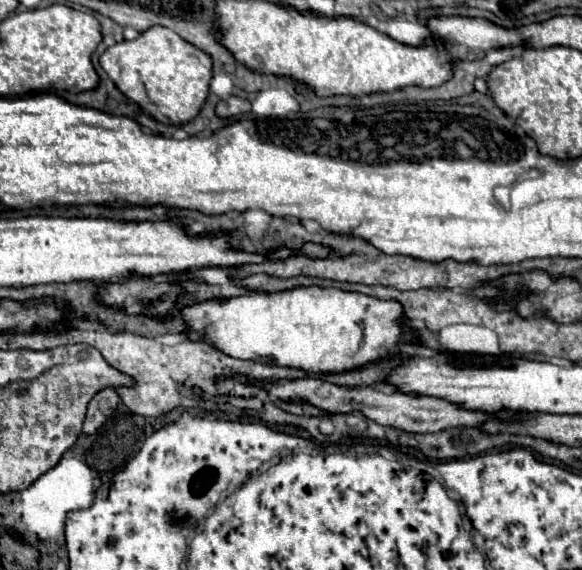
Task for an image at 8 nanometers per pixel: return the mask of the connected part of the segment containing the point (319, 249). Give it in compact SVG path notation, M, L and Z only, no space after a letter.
M304 244L302 246L302 250L300 250L302 254L308 254L308 256L312 256L312 258L324 258L324 256L328 256L328 248L324 248L324 246L318 246L318 244Z

